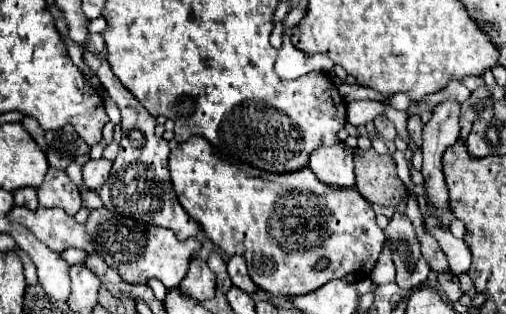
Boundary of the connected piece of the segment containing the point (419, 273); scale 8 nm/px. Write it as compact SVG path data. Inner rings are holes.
M396 212L386 228L386 236L394 246L392 258L396 266L396 284L402 290L412 290L426 280L430 266L420 254L420 244L414 236L412 226L402 226L406 222L406 216L402 212Z

